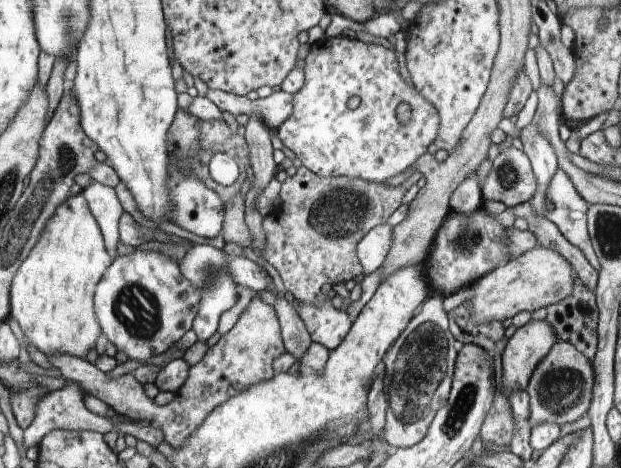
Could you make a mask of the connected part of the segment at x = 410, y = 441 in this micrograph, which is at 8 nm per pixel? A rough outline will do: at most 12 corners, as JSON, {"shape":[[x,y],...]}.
{"shape":[[387,410],[383,436],[395,450],[427,436],[435,412],[403,422]]}

